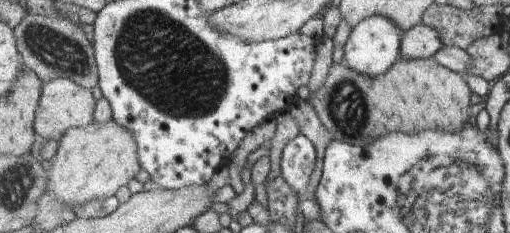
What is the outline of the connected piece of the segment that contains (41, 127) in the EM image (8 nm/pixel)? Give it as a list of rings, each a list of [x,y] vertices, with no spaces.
[[[60,77],[44,83],[35,118],[35,132],[45,140],[54,140],[58,144],[72,128],[88,127],[93,124],[96,106],[94,94],[70,78]]]

